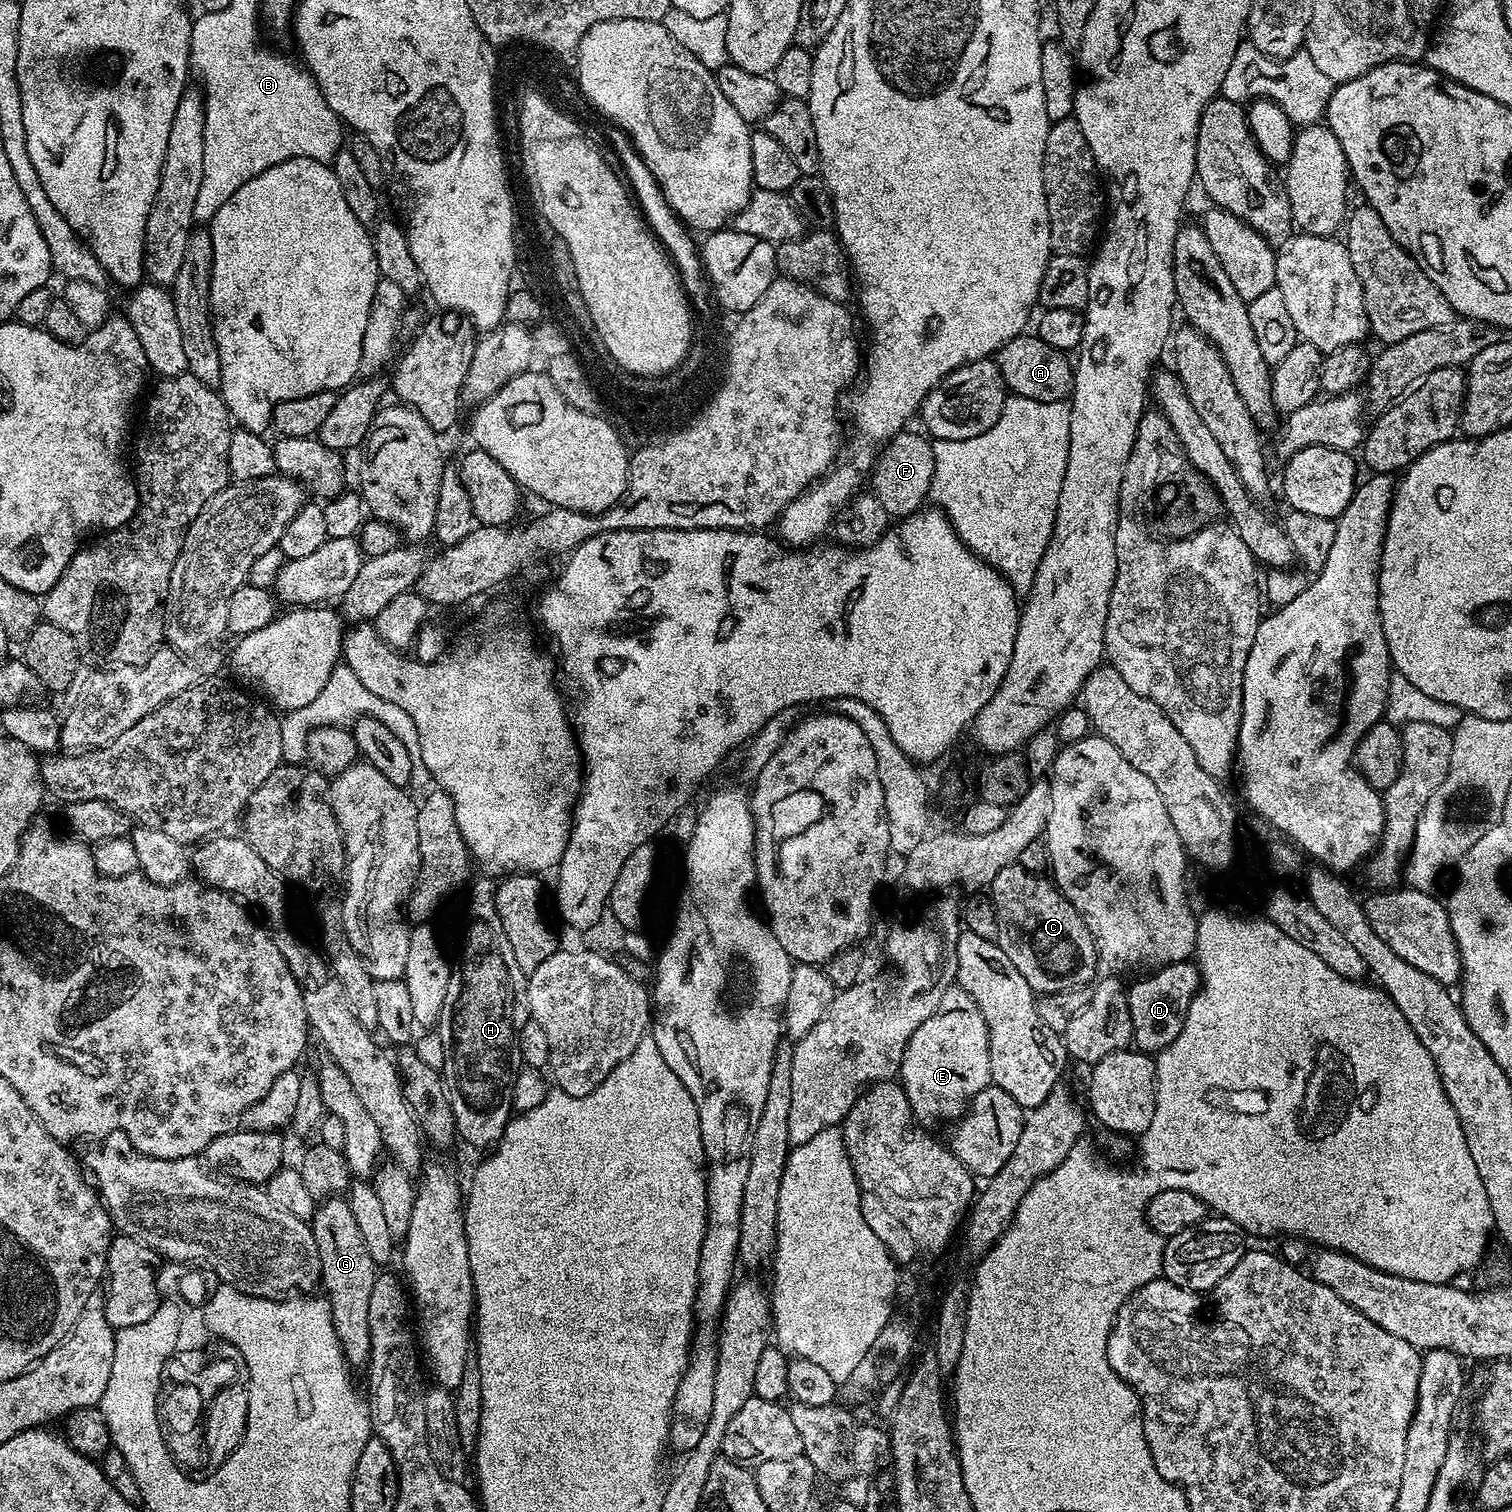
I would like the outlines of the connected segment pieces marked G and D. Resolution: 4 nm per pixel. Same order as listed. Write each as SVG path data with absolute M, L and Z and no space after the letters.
M337 1194L315 1205L310 1227L318 1246L320 1259L319 1283L324 1284L328 1307L332 1313L332 1325L344 1352L344 1359L353 1369L363 1369L370 1358L370 1293L378 1275L378 1265L370 1258L362 1230L354 1218L352 1208L343 1195Z
M1183 960L1177 964L1167 964L1164 968L1157 968L1145 980L1140 980L1136 985L1127 989L1128 1005L1130 1006L1130 1022L1132 1023L1132 1038L1135 1047L1141 1052L1155 1054L1162 1051L1174 1038L1178 1036L1184 1021L1184 1013L1188 1011L1188 1004L1192 1001L1200 988L1200 970L1195 963Z

